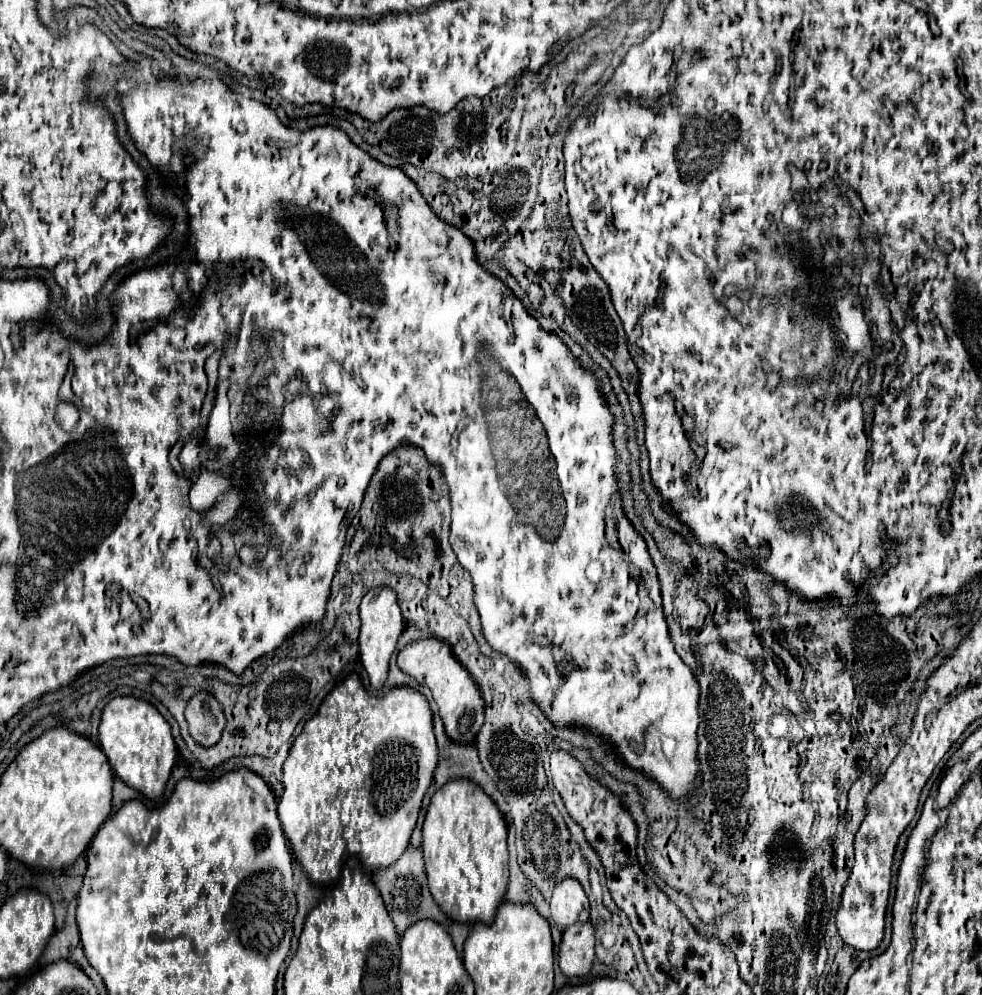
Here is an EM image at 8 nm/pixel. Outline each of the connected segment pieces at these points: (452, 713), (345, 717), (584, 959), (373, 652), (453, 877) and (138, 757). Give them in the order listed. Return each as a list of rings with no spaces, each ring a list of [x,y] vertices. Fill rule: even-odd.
[[[435,637],[413,641],[399,651],[397,665],[403,673],[415,677],[421,685],[427,685],[431,689],[445,725],[445,733],[457,743],[475,743],[475,737],[483,725],[483,697],[469,671],[455,659],[451,645]]]
[[[351,673],[343,682],[337,685],[321,703],[317,715],[311,721],[305,723],[303,733],[293,741],[289,757],[285,759],[285,773],[283,773],[285,791],[283,791],[281,799],[279,799],[279,809],[277,809],[281,825],[283,825],[283,833],[285,833],[287,841],[289,841],[295,857],[299,859],[305,873],[309,875],[309,879],[313,883],[335,881],[339,877],[339,873],[341,873],[341,859],[343,859],[345,853],[357,855],[367,871],[393,865],[393,861],[397,861],[397,857],[401,857],[401,853],[409,845],[409,837],[411,837],[411,831],[413,831],[413,827],[417,823],[417,815],[421,811],[423,795],[425,795],[427,787],[433,781],[435,767],[437,767],[437,745],[435,745],[435,735],[433,735],[433,715],[431,715],[427,699],[419,691],[415,691],[411,687],[393,687],[383,697],[373,697],[373,695],[369,695],[365,691],[365,687],[361,685],[361,681],[359,681],[359,677],[355,673]]]
[[[577,923],[571,925],[569,929],[563,931],[563,943],[559,947],[559,967],[567,977],[579,977],[579,975],[587,975],[593,967],[595,961],[595,931],[593,925],[587,923]]]
[[[389,587],[371,589],[359,605],[359,617],[361,617],[361,635],[359,635],[361,651],[359,651],[359,657],[361,657],[361,663],[367,671],[367,675],[369,675],[371,685],[375,689],[379,689],[387,679],[389,659],[397,647],[399,635],[405,629],[405,621],[403,621],[401,609],[399,609],[399,601],[397,601],[397,595],[393,593],[393,589],[389,589]]]
[[[467,779],[447,781],[427,807],[423,859],[435,903],[453,921],[489,923],[507,889],[507,823],[495,801]]]
[[[131,695],[109,701],[101,715],[99,745],[107,755],[115,775],[129,787],[137,789],[149,799],[155,799],[163,793],[177,759],[177,747],[171,737],[169,723],[151,703]]]

